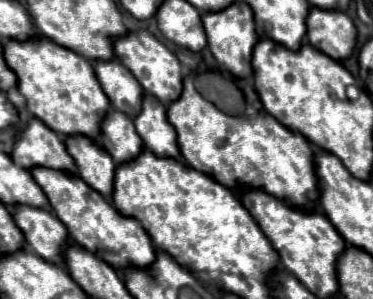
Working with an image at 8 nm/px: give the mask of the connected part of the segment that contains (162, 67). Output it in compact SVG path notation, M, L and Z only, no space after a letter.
M135 31L135 33L127 33L125 37L115 39L115 57L117 57L119 63L123 63L135 75L135 79L141 83L141 87L147 93L155 95L163 105L173 103L181 95L181 91L183 91L181 63L151 33L147 33L147 31Z

